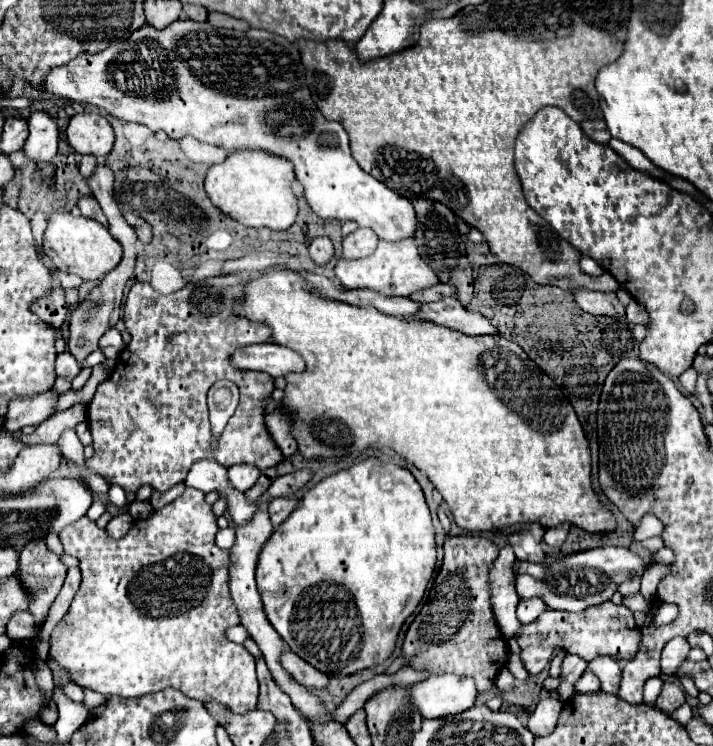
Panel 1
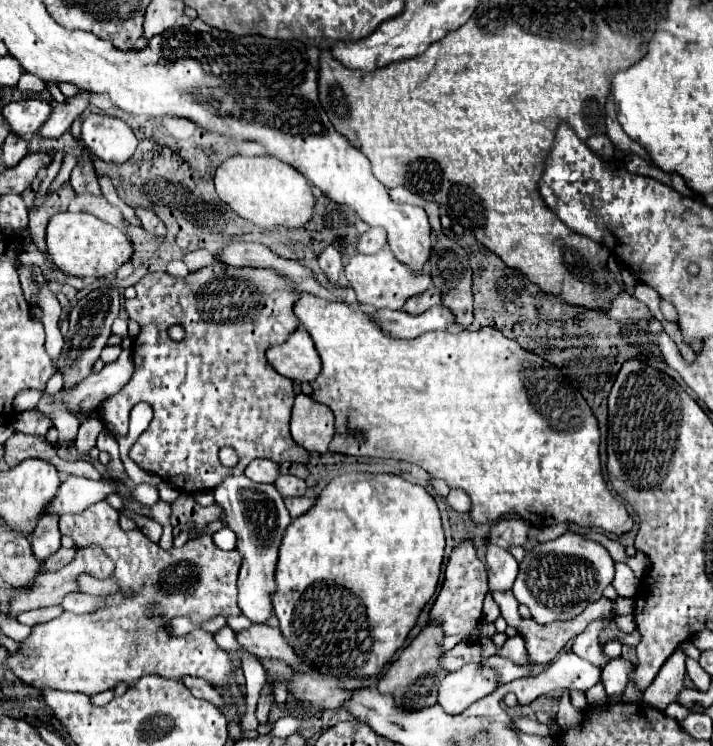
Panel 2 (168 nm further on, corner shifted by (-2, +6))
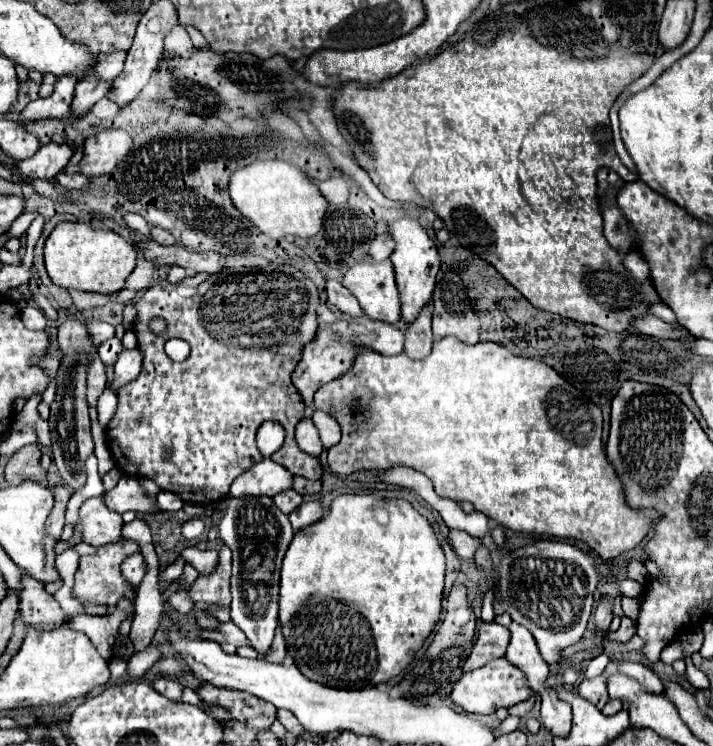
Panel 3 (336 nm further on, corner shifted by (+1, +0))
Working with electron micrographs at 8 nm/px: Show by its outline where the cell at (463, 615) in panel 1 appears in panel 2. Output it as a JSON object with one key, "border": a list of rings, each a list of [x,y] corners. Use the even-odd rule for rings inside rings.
{"border":[[[462,540],[458,546],[454,546],[454,550],[448,558],[442,590],[430,610],[428,624],[438,622],[438,626],[442,626],[444,636],[470,634],[484,620],[484,614],[482,614],[484,596],[486,596],[486,566],[478,560],[474,542]]]}

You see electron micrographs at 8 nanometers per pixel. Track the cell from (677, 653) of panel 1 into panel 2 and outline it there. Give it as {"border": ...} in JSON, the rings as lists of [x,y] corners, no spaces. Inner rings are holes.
{"border":[[[678,646],[660,668],[654,682],[644,690],[642,700],[658,710],[664,710],[670,702],[674,702],[678,692],[684,688],[684,678],[686,678],[686,652],[682,646]]]}

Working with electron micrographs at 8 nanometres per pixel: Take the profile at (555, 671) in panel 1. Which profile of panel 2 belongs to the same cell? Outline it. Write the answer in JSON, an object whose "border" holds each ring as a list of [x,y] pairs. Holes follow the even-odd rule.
{"border":[[[564,690],[563,694],[560,694],[558,698],[560,702],[560,708],[556,714],[556,722],[558,726],[564,726],[564,728],[570,728],[570,726],[578,726],[578,714],[580,710],[576,710],[570,702],[570,691]]]}

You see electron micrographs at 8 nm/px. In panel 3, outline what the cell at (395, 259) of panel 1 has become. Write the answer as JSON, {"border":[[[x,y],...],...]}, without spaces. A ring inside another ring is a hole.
{"border":[[[389,260],[351,266],[343,278],[343,286],[359,300],[371,320],[399,324],[401,302]]]}

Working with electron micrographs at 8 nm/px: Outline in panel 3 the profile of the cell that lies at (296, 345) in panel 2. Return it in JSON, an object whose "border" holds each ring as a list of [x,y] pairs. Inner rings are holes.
{"border":[[[363,316],[359,320],[345,318],[345,320],[337,320],[333,324],[325,324],[325,322],[319,324],[317,338],[303,348],[301,362],[297,364],[297,368],[293,372],[293,384],[299,390],[299,394],[303,396],[307,406],[313,404],[313,394],[317,392],[319,386],[335,380],[337,376],[343,376],[353,366],[355,352],[359,352],[359,348],[369,348],[369,350],[381,352],[385,356],[395,356],[395,354],[403,352],[403,330],[397,326],[391,326],[391,324],[369,320],[367,316]]]}

